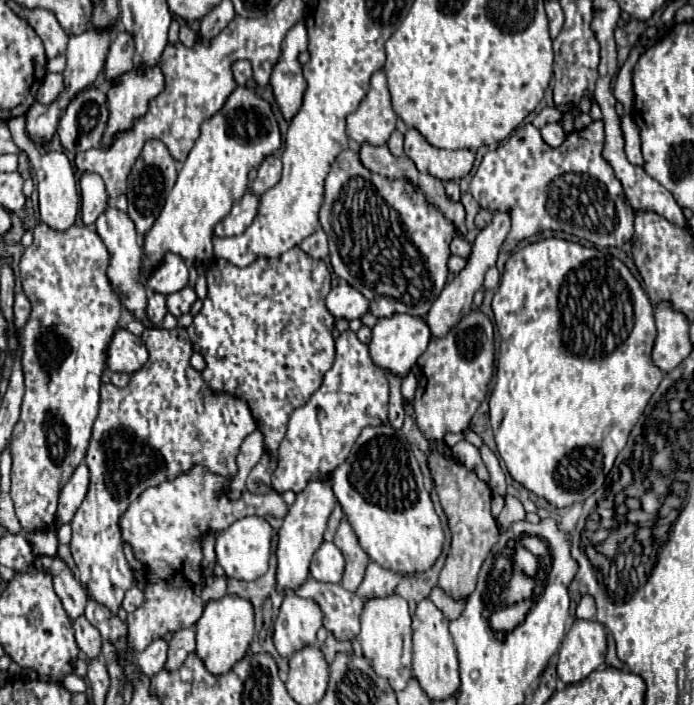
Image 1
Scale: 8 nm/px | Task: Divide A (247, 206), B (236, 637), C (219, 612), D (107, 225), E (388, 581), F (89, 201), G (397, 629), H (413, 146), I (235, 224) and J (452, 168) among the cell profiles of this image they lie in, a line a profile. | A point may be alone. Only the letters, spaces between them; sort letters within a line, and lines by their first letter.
A I
B C
D
E
F
G
H J

